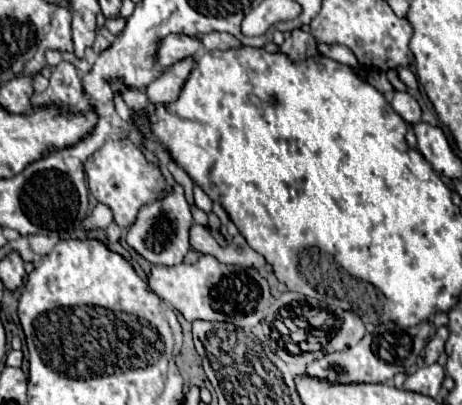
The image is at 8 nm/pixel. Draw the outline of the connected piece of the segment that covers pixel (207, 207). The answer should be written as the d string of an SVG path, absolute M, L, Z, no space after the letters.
M194 185L193 189L194 201L195 204L202 209L204 212L209 213L212 211L213 202L212 200L204 193L204 191L197 185Z

